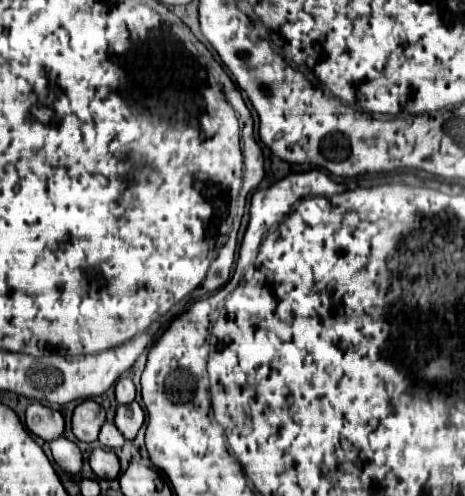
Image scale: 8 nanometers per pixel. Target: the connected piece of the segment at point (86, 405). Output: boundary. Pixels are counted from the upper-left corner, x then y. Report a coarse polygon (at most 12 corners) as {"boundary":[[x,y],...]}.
{"boundary":[[95,400],[77,404],[71,428],[83,442],[95,442],[105,410]]}

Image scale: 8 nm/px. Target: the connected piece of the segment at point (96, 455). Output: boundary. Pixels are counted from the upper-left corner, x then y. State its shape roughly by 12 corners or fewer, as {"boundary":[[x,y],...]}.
{"boundary":[[93,448],[89,464],[95,476],[113,480],[119,458],[109,448]]}

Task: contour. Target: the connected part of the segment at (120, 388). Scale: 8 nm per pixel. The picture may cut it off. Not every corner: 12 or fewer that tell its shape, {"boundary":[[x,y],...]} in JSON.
{"boundary":[[131,376],[119,378],[115,396],[119,404],[135,400],[135,384]]}

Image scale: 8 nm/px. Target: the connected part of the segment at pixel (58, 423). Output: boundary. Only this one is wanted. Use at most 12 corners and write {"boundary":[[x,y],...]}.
{"boundary":[[41,402],[25,410],[25,424],[51,442],[63,434],[63,416]]}

